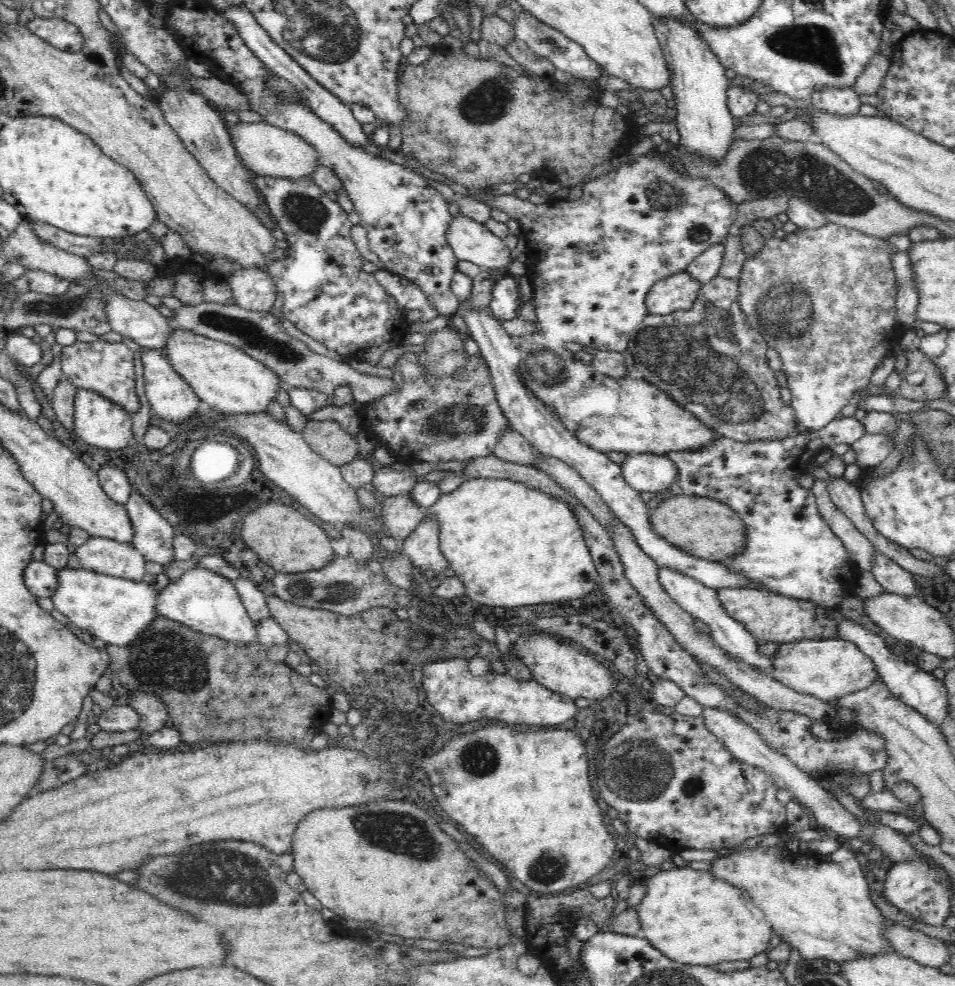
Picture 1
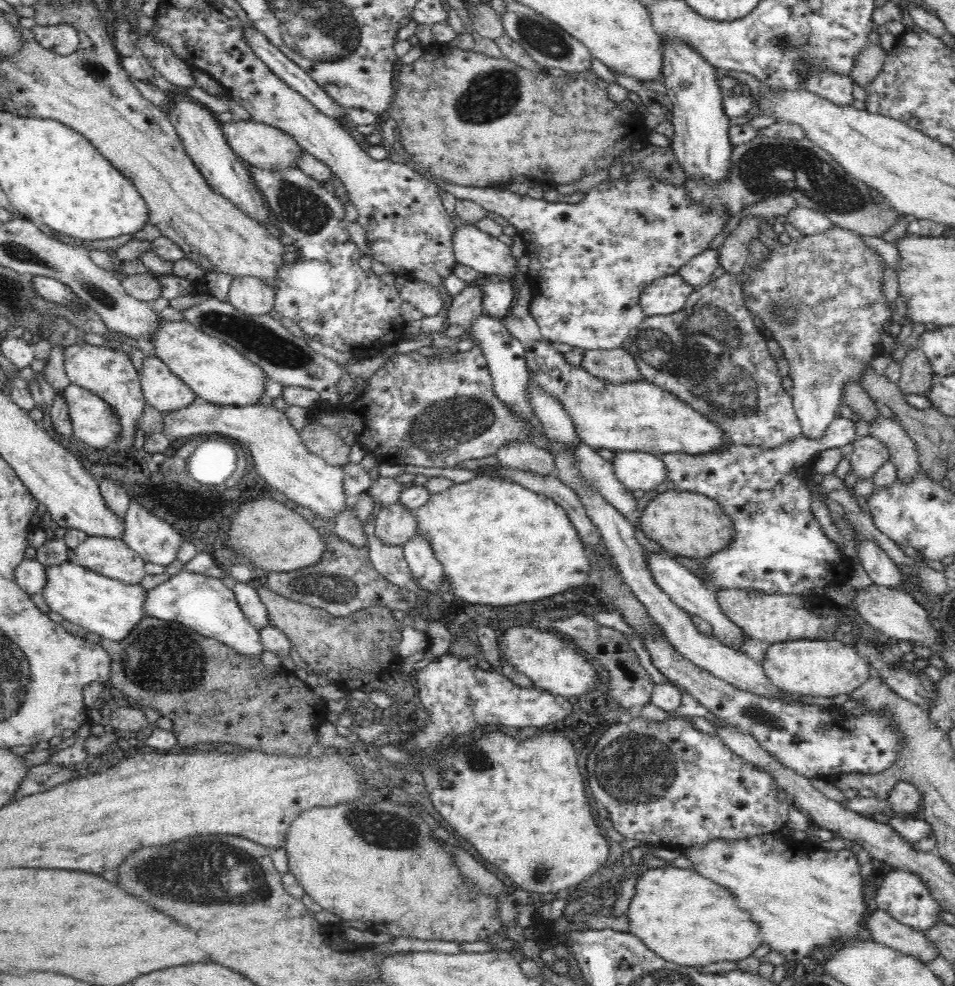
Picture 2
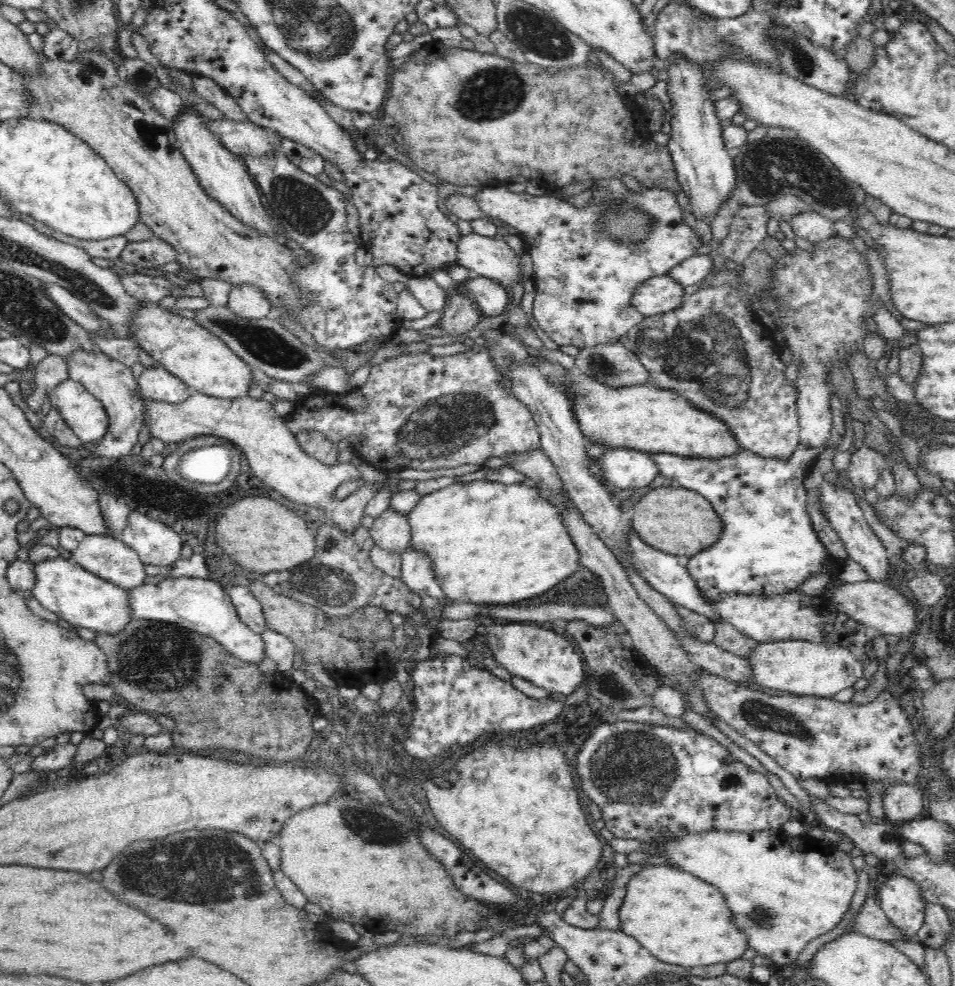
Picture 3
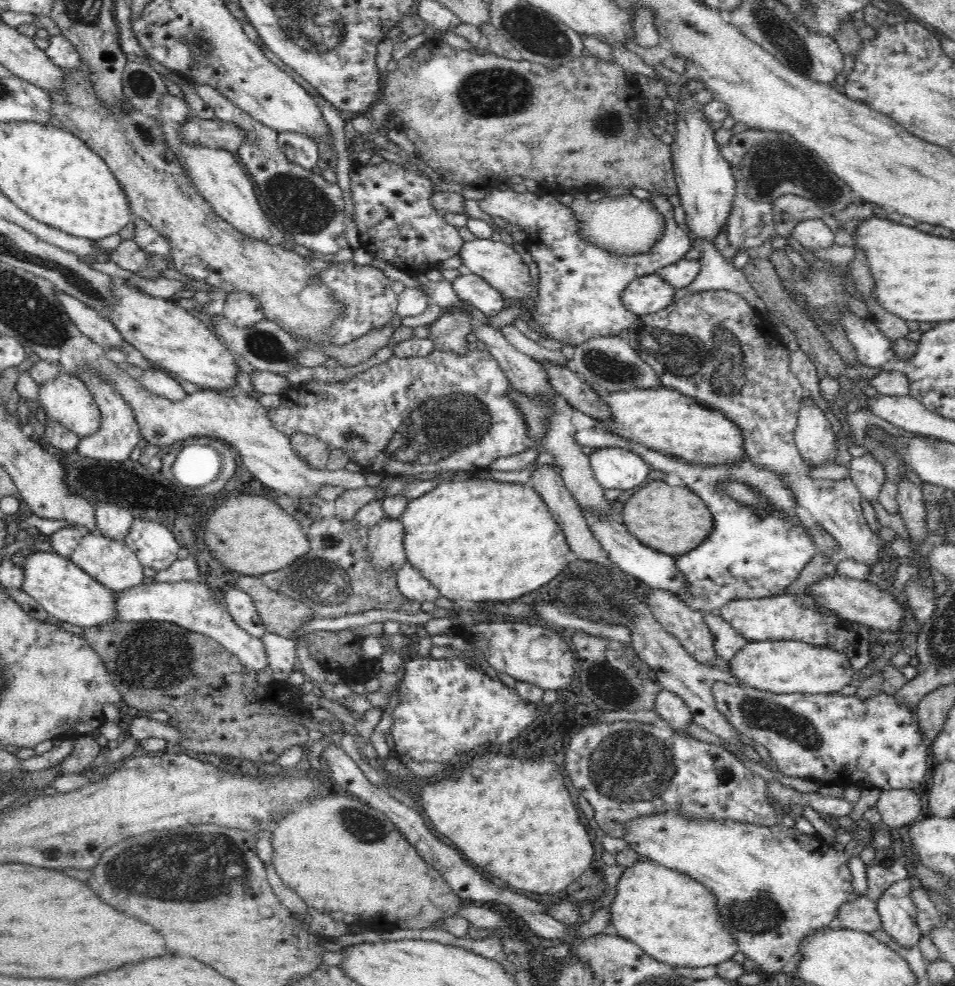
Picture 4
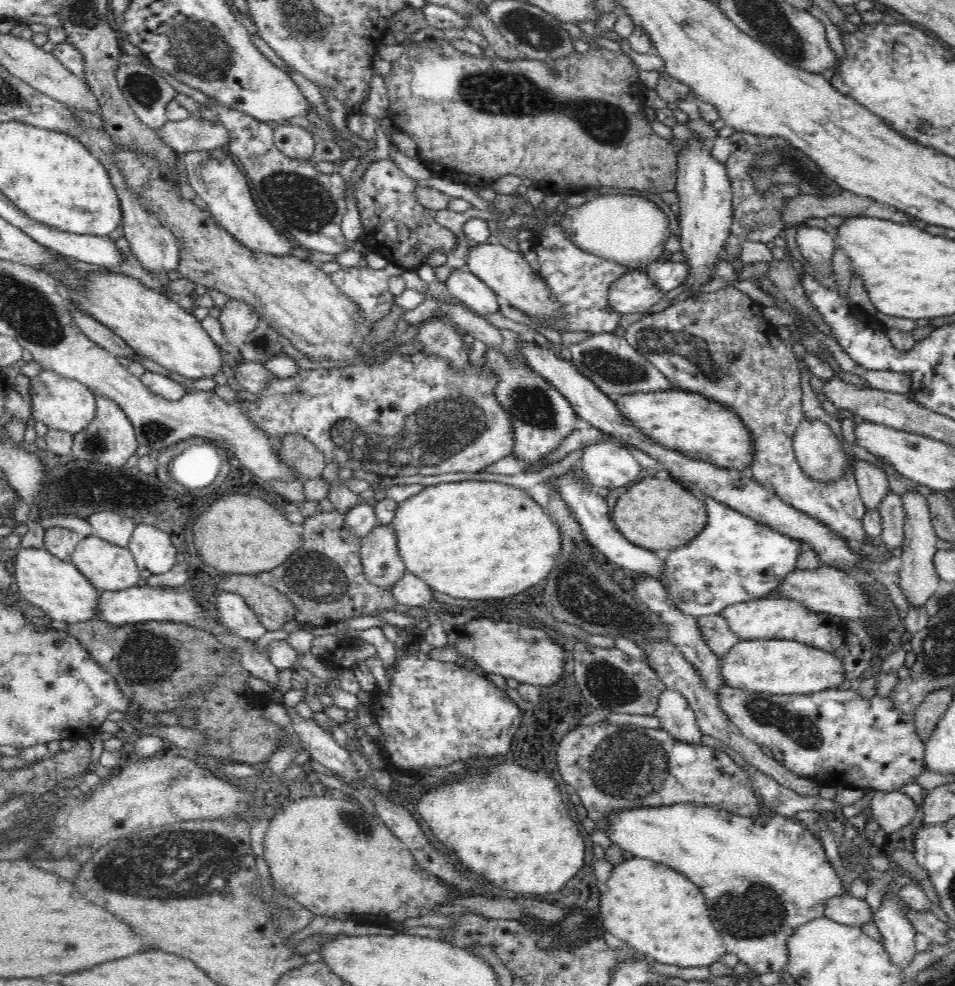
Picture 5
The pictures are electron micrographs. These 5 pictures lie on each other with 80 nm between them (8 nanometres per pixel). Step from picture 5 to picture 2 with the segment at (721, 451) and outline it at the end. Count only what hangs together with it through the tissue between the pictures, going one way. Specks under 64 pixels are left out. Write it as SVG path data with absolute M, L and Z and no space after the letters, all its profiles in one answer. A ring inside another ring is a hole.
M541 336L539 340L530 342L529 345L526 346L526 360L527 360L527 369L530 372L531 381L535 384L539 384L541 388L544 388L551 396L555 396L557 400L564 405L564 411L568 411L569 416L571 416L571 420L573 420L573 424L575 424L575 428L577 428L577 434L580 437L580 440L592 447L593 449L603 449L612 450L612 451L628 451L628 452L645 452L653 455L663 455L666 453L672 452L685 452L686 454L706 454L706 452L716 452L716 450L724 450L730 441L724 435L720 426L717 426L715 422L708 420L706 416L703 416L701 412L698 412L692 408L692 406L688 406L688 404L684 404L682 400L678 400L676 396L672 396L670 392L664 391L662 388L656 387L654 384L643 381L633 381L632 383L625 384L612 384L606 380L600 380L600 378L596 378L596 376L592 376L592 374L586 372L586 370L582 369L582 367L572 366L572 364L568 364L564 354L558 352L553 346L553 343L562 343L562 342L554 342L554 340L548 340L548 338L544 338Z

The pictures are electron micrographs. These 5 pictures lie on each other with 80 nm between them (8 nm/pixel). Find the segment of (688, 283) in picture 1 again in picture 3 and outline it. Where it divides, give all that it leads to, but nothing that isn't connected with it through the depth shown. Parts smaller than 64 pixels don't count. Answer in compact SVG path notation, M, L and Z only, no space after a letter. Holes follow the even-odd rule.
M653 276L636 287L631 305L647 317L678 308L683 303L683 296L684 286L671 276Z

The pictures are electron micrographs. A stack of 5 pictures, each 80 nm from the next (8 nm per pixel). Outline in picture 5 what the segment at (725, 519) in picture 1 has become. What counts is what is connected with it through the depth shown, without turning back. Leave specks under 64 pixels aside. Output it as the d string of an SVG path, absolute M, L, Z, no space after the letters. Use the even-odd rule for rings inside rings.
M664 475L644 477L632 483L622 496L618 496L609 516L622 536L632 544L661 554L690 542L708 520L705 502Z

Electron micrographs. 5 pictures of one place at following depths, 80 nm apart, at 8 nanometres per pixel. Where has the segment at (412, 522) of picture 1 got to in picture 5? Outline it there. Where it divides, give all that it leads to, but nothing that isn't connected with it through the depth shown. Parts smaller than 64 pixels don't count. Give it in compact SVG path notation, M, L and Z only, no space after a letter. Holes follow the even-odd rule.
M391 523L376 524L362 538L359 557L365 580L380 588L393 587L407 571Z

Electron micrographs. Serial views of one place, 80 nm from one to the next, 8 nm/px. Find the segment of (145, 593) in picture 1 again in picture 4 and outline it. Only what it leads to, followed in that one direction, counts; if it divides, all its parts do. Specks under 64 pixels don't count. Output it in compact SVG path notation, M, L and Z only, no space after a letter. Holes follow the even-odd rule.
M33 551L24 562L23 585L20 590L34 598L38 604L42 604L42 608L45 608L49 616L54 616L59 621L82 627L96 627L118 621L115 618L114 590L106 588L86 574L69 557L64 558L51 552Z

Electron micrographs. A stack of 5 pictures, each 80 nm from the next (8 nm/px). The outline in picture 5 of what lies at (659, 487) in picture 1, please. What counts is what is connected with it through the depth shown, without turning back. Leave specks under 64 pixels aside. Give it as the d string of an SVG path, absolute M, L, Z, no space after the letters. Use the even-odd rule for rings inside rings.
M602 439L582 448L581 469L595 487L627 488L642 469L636 456L614 439Z

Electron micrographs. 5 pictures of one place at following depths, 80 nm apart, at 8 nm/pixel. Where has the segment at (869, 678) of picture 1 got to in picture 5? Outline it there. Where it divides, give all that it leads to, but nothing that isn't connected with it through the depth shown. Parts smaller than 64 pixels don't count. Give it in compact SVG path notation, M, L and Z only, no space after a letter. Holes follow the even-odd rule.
M743 640L723 656L721 677L725 686L748 692L777 695L812 694L836 689L845 680L846 668L830 652L794 640Z

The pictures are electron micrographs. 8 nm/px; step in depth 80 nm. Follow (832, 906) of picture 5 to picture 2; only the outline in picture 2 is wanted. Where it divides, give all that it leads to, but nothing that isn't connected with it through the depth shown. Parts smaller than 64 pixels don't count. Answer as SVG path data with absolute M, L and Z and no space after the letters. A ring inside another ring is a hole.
M876 909L866 916L867 936L874 942L882 943L906 955L926 963L939 955L933 942L925 936L925 930L914 930L902 925L898 920L881 909Z

